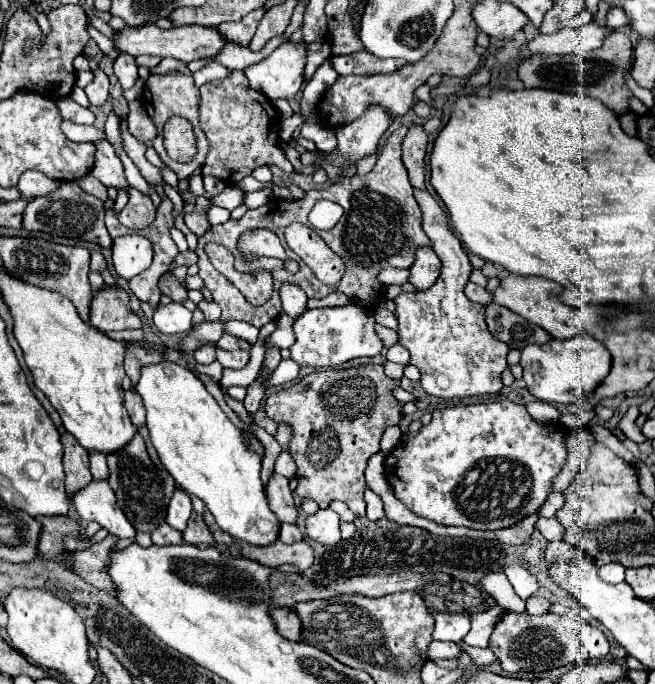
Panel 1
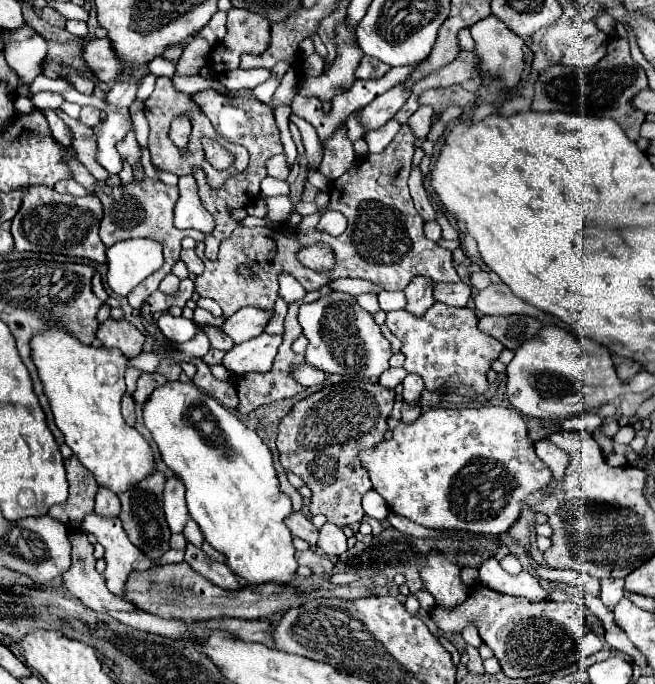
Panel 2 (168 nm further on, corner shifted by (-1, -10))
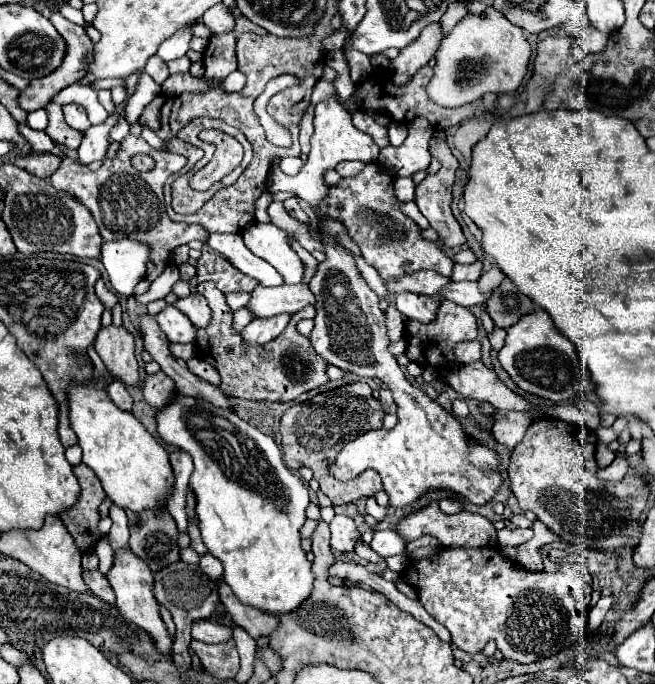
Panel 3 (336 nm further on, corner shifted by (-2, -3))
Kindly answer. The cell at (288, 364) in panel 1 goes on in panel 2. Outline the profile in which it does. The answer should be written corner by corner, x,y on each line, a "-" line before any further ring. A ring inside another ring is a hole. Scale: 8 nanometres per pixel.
301,365
301,367
293,367
293,379
297,379
297,383
301,383
303,387
313,387
325,381
325,373
311,367
311,365

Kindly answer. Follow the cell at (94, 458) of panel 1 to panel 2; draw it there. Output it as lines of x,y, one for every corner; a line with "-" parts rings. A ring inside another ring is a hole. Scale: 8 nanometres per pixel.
99,487
95,497
95,511
99,515
119,515
117,495
113,491
107,491
107,487

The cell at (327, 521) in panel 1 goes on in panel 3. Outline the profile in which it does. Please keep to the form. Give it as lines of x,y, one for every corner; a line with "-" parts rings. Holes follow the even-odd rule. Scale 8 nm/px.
344,514
334,516
334,520
330,522
330,530
332,530
332,540
330,540
332,550
344,552
344,554
354,552
354,546
360,540
360,532
350,516
344,516

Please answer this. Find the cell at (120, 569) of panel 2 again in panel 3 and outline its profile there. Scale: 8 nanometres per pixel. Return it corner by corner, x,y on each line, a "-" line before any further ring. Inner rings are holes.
118,550
114,554
114,566
112,570
108,572
108,580
116,592
116,610
126,618
130,620
132,624
136,624
138,628
142,628
152,640
154,640
154,646
158,648
158,652
162,652
164,656
170,656
172,654
172,644
174,644
174,638
168,634
160,614
158,614
158,602
154,598
154,592
152,592
152,586
154,586
154,578
152,578
152,572
148,568
148,564
138,558
132,550

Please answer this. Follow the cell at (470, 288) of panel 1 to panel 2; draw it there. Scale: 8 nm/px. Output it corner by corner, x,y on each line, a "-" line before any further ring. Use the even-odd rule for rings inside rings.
435,283
435,293
433,293
435,301
441,301
445,305
453,305
453,307
467,307
473,291
469,285
465,283

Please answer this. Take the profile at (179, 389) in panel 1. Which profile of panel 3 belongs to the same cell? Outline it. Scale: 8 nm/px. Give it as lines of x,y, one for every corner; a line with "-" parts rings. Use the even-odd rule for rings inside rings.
176,394
174,402
158,412
156,420
162,440
188,452
194,460
190,486
198,502
196,514
200,520
200,532
210,554
214,554
224,566
224,582
246,606
274,616
294,612
306,598
310,598
314,584
312,562
300,548
300,528
306,522
306,508
310,504
308,488
302,478
286,468
282,452
270,436
262,434
230,410

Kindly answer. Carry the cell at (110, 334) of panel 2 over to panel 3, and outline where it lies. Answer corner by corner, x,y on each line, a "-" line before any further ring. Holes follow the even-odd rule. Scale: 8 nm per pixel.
124,326
102,328
96,336
94,350
102,358
104,366
126,386
140,384
138,362
134,356
134,336

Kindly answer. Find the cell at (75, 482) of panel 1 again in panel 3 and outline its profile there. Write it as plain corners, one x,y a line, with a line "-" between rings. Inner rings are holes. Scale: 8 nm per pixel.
86,464
74,466
74,474
80,482
82,496
80,496
78,504
72,506
70,510
66,510
60,518
66,526
66,530
70,532
70,536
74,538
78,550
88,552
104,538
104,534
98,532
98,522
100,522
98,506
106,498
106,492
100,486
98,476

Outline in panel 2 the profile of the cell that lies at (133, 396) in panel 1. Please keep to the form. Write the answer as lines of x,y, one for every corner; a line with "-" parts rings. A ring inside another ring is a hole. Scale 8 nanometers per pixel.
123,395
123,401
121,401
121,407
123,407
123,417
127,421
127,425
135,425
135,403
133,403
133,397
131,395

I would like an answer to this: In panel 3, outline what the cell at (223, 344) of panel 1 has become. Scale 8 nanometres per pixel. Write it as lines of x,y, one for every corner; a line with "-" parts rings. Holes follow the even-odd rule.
198,292
190,294
186,298
178,298
174,302
174,306
180,312
184,312
196,328
204,328
210,322
210,308
206,304
206,298
202,294
198,294

